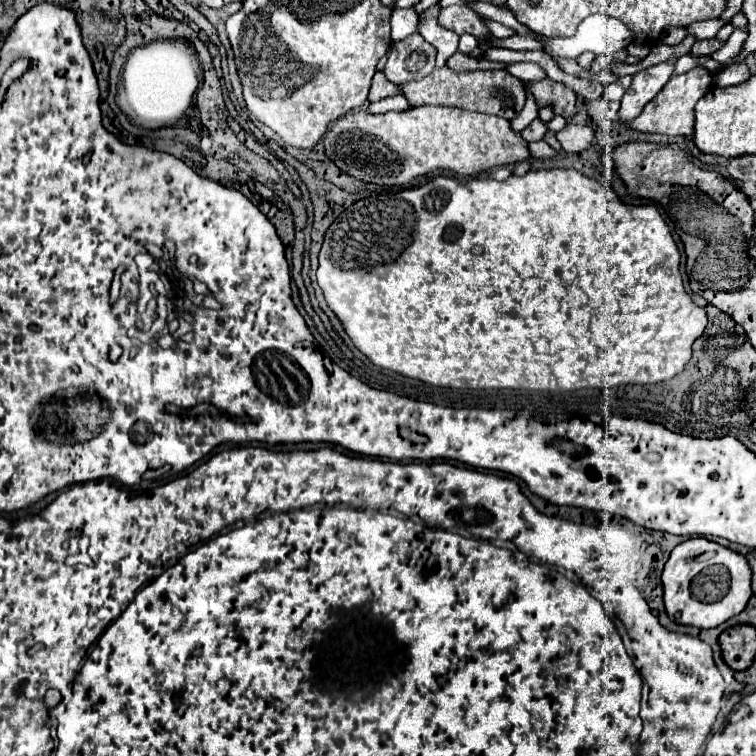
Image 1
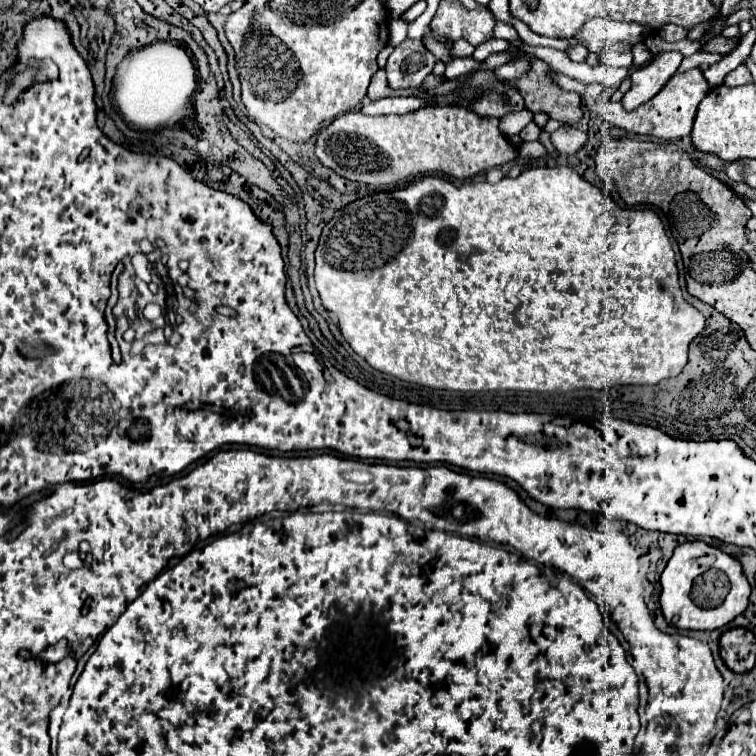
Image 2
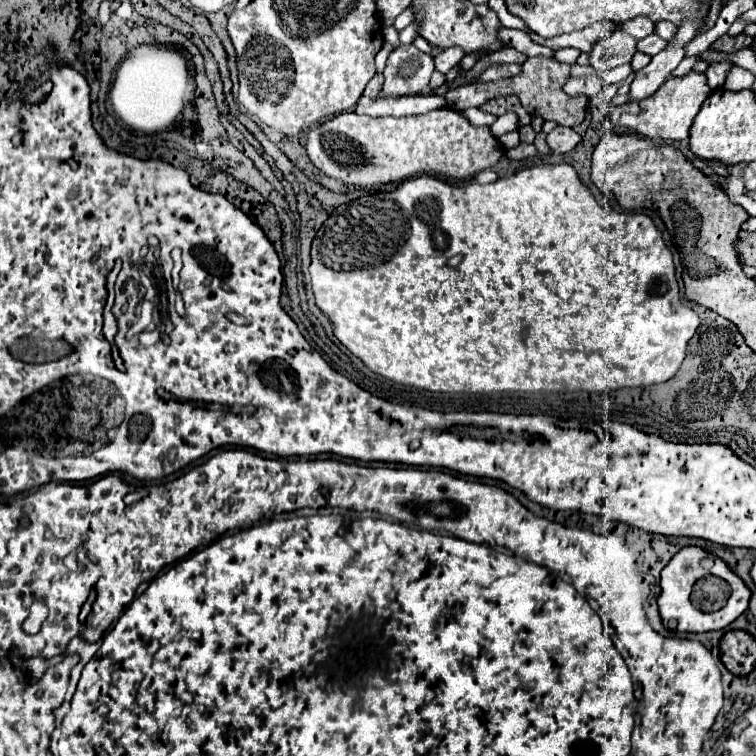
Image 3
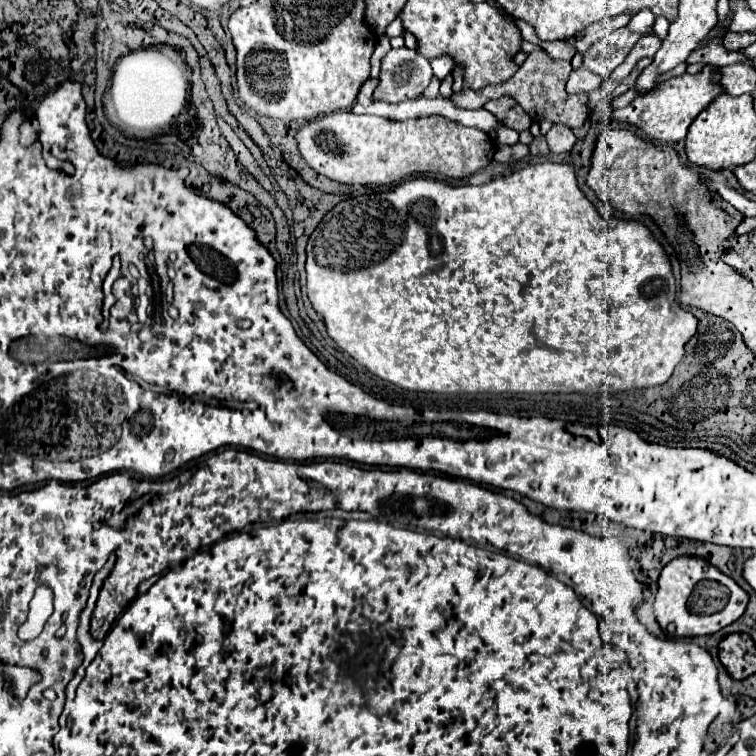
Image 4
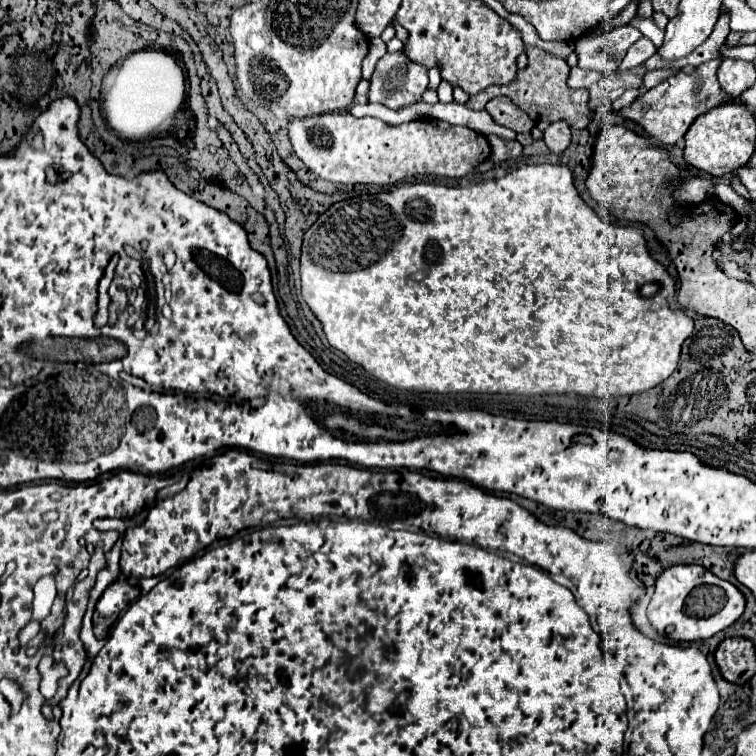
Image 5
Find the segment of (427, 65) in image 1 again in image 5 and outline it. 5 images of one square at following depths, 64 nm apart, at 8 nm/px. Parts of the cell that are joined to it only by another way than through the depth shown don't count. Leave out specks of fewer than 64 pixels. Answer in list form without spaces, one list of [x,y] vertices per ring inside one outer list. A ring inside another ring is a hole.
[[[404,52],[384,54],[372,78],[368,80],[368,102],[384,104],[390,110],[400,110],[422,100],[428,86],[428,70],[410,62]]]

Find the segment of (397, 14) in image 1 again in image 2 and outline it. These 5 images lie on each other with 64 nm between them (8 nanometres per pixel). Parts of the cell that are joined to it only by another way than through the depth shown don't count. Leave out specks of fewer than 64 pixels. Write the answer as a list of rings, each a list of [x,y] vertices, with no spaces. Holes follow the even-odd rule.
[[[402,18],[390,20],[390,28],[388,28],[388,44],[390,44],[390,46],[398,46],[398,44],[406,38],[406,30],[408,30],[408,22],[404,22]]]

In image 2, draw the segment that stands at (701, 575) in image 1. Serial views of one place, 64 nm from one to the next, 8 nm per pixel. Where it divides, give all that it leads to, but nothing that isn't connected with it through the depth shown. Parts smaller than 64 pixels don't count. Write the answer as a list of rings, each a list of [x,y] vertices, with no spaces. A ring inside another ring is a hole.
[[[684,542],[678,546],[662,572],[660,584],[662,614],[680,630],[722,628],[746,610],[750,596],[750,584],[740,562],[704,542]]]

